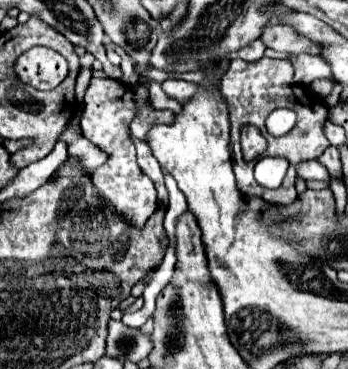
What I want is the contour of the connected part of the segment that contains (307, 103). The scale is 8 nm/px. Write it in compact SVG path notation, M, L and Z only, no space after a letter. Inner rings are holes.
M233 57L227 73L221 79L219 91L221 91L223 99L227 99L227 107L229 107L231 151L233 151L233 171L235 171L235 177L237 177L237 189L245 197L261 197L263 201L267 201L271 205L291 205L297 199L297 193L295 193L295 179L297 179L295 169L297 169L297 165L301 161L307 161L307 159L317 159L325 151L325 147L329 147L329 141L325 139L325 135L321 131L323 123L327 121L325 103L293 81L293 65L291 65L289 59L261 57L259 61L247 63L243 59ZM275 107L289 107L289 109L297 111L299 119L297 119L297 125L293 127L293 131L283 135L283 137L275 139L275 137L263 133L267 137L267 141L269 141L269 147L267 147L265 155L273 155L273 157L277 155L277 157L283 157L283 159L289 161L289 171L287 171L283 183L281 183L281 187L279 189L263 189L253 179L253 163L247 163L241 157L239 129L241 129L243 123L255 123L257 127L261 125L261 131L265 131L263 129L265 127L265 119Z

